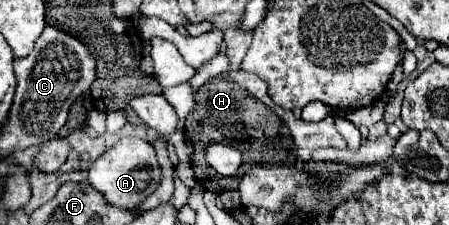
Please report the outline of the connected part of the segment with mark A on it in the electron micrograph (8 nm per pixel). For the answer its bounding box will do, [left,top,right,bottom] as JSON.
[88,137,162,209]

